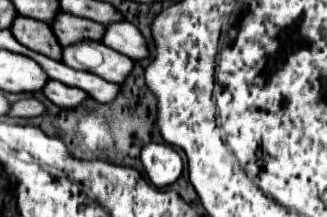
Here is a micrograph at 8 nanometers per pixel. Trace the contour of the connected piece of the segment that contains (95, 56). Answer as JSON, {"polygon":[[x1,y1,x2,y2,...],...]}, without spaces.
{"polygon":[[81,40,65,46,61,60,75,70,93,72,115,84,121,84,133,68,131,58,107,48,103,42,93,40]]}

